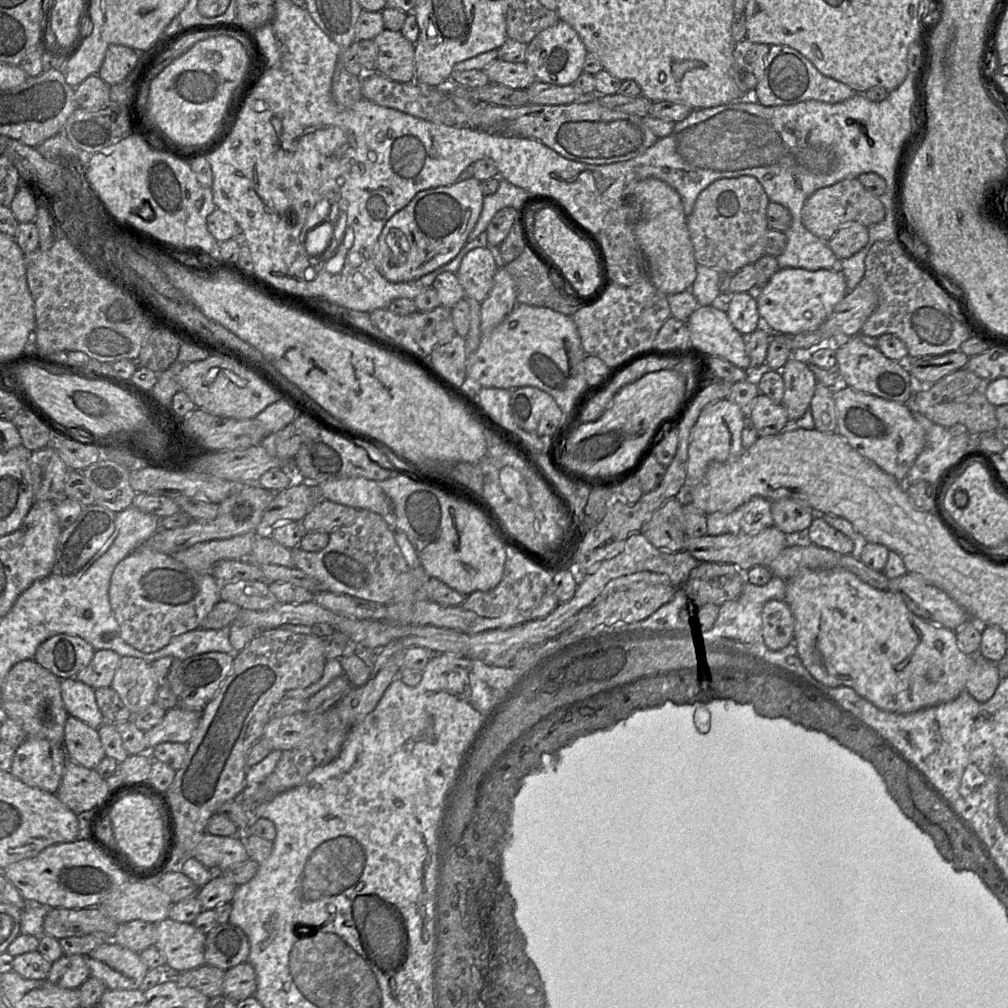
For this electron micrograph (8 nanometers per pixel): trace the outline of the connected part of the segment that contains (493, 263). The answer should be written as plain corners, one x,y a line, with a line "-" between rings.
491,247
470,250
456,272
465,296
481,303
490,292
494,275
501,265

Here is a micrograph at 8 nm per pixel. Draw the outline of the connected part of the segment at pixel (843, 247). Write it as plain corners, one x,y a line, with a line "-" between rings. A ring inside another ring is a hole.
854,222
840,227
828,241
828,245
838,260
842,260
859,252
868,239
868,227

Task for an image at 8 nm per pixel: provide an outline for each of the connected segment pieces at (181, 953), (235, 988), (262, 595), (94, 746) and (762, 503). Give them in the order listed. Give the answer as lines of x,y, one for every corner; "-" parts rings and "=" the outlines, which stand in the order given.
166,918
157,923
155,947
165,956
170,971
182,973
205,964
206,935
193,923
=
249,962
241,963
225,972
223,995
234,1002
254,996
257,975
=
264,580
221,583
220,599
234,603
241,609
255,611
267,610
279,603
=
70,715
64,728
63,747
69,760
88,769
95,769
105,757
97,729
=
755,496
731,513
707,514
707,535
753,534
774,525
771,501

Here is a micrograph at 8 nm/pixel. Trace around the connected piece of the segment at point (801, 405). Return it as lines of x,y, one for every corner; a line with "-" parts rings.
791,356
780,371
784,382
781,404
787,411
791,425
810,407
818,384
808,364

